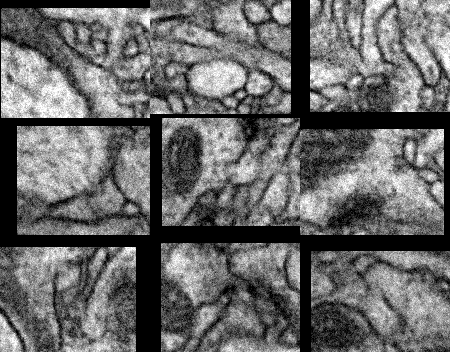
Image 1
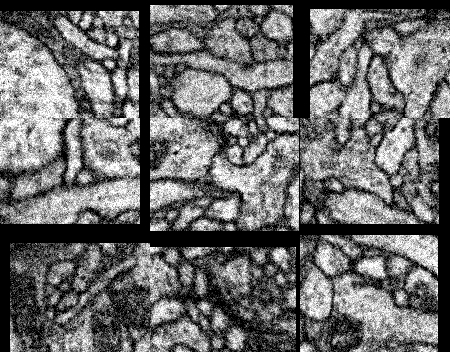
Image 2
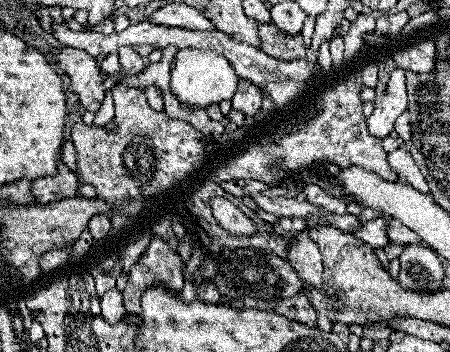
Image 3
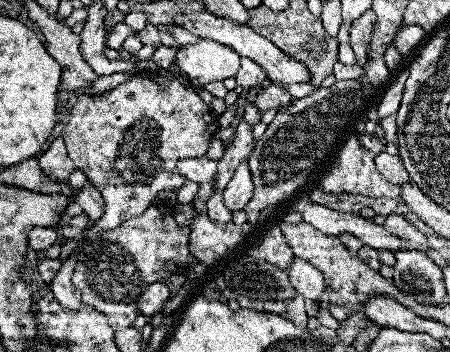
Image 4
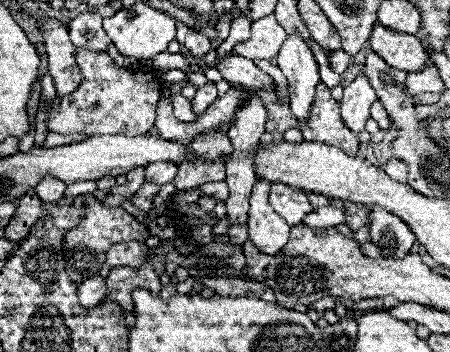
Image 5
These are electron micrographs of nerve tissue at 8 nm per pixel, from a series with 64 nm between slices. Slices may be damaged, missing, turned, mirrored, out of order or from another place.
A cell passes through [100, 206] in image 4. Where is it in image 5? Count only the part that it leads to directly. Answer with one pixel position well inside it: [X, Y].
[51, 190]

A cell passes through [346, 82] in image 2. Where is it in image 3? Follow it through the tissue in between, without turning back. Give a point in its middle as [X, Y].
[336, 48]

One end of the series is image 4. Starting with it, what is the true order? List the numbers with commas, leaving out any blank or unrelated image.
4, 1, 3, 2, 5

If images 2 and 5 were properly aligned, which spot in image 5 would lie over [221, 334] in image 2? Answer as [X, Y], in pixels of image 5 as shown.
[169, 264]

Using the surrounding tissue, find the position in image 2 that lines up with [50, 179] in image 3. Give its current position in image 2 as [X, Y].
[42, 164]

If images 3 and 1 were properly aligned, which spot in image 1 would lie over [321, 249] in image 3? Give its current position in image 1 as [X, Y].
[384, 288]

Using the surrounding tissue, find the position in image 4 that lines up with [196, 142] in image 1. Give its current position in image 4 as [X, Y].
[157, 133]

